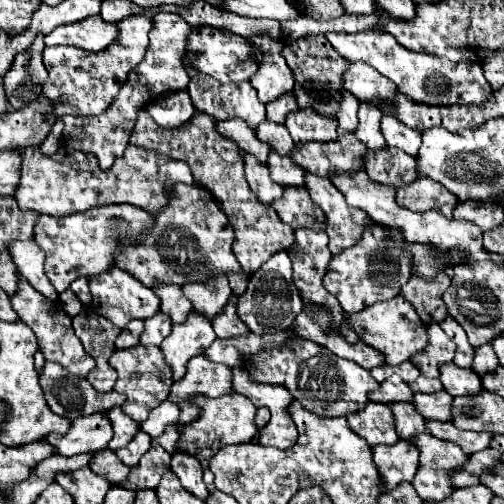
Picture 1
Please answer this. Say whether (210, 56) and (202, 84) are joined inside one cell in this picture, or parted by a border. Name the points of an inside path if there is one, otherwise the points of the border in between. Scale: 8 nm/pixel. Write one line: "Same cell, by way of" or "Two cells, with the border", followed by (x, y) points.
Two cells, with the border (186, 67), (193, 67), (197, 69), (197, 72), (213, 76), (221, 84), (250, 81)

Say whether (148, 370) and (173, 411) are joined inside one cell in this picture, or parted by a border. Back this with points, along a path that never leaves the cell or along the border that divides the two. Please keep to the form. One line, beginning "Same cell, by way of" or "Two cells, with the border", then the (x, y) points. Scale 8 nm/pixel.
Two cells, with the border (141, 425), (145, 420), (147, 420), (147, 418), (150, 416), (150, 413), (155, 408), (158, 408), (163, 402), (165, 402), (165, 400), (168, 399)

